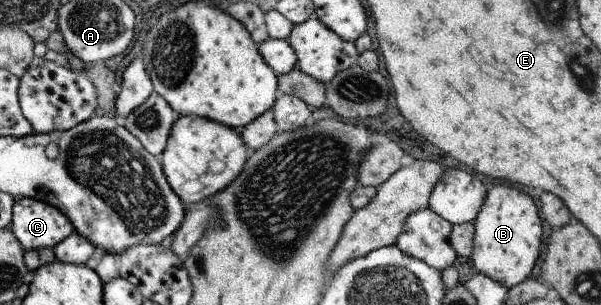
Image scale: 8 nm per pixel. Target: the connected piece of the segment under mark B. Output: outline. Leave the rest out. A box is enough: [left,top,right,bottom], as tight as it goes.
[470,185,543,288]

